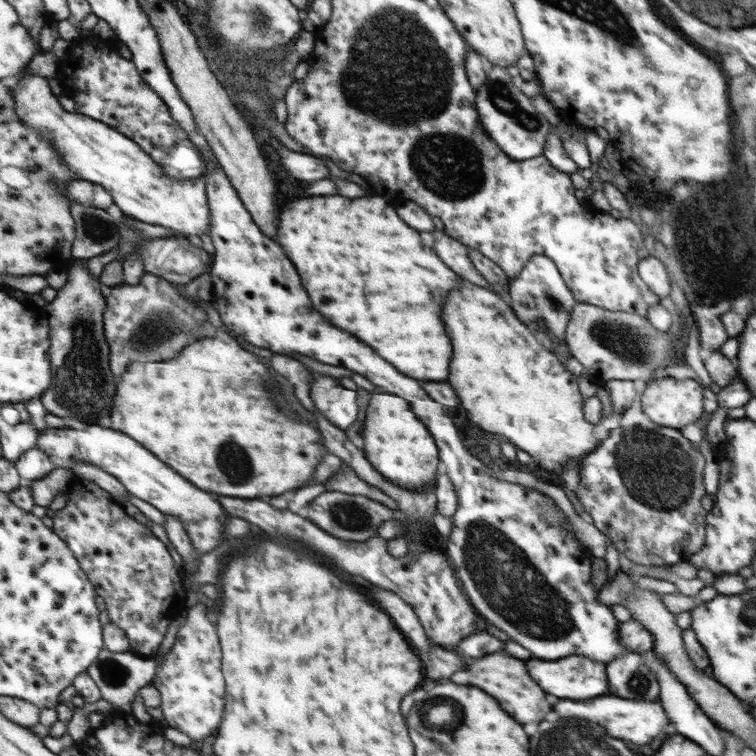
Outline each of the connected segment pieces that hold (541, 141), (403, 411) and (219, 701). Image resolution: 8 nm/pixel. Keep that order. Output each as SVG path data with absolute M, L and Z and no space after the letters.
M494 65L486 73L486 83L478 89L477 109L489 137L511 159L518 161L540 157L545 150L550 123L546 115L540 113L532 99L522 93L521 78L510 76L506 67Z
M374 394L360 434L364 438L366 458L386 480L394 482L394 486L402 486L404 490L424 490L434 482L440 462L437 442L404 398L394 394Z
M200 599L194 607L191 608L187 616L185 625L180 628L176 643L165 657L163 665L158 667L153 685L155 685L162 694L163 712L166 722L170 727L178 728L190 734L194 741L204 741L214 734L214 730L220 726L222 712L224 712L224 676L220 672L220 644L216 636L216 628L210 622L210 613L206 604Z

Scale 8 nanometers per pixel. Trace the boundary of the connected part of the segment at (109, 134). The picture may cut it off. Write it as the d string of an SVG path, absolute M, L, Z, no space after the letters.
M28 71L22 72L21 76L13 88L21 120L48 137L79 178L104 185L114 196L116 209L141 222L188 234L195 241L199 236L210 234L211 207L205 174L196 179L178 179L168 175L140 143L122 131L86 114L65 110L53 90L51 78Z

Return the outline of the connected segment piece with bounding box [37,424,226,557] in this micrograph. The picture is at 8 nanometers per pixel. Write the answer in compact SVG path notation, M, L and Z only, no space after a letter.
M71 424L66 428L48 428L42 431L37 446L48 451L48 455L56 463L56 468L66 467L75 472L78 463L94 463L120 479L132 495L151 503L165 515L180 517L190 531L200 556L203 557L220 544L220 532L222 524L226 522L226 512L214 500L214 496L186 480L182 474L178 474L172 466L168 466L132 436L104 426L90 426L80 430Z

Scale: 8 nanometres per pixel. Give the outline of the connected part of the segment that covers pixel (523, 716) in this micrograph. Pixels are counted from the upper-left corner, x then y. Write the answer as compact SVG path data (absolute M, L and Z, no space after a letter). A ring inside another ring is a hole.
M498 652L498 654L490 654L484 658L478 658L474 662L468 664L468 672L472 676L472 684L486 690L486 694L494 694L494 698L498 698L498 702L502 702L502 706L506 706L506 710L510 710L510 714L514 714L514 718L518 718L518 722L522 724L538 724L546 718L546 714L554 708L554 704L558 702L556 696L548 696L528 674L528 668L522 660L512 658L506 652Z

